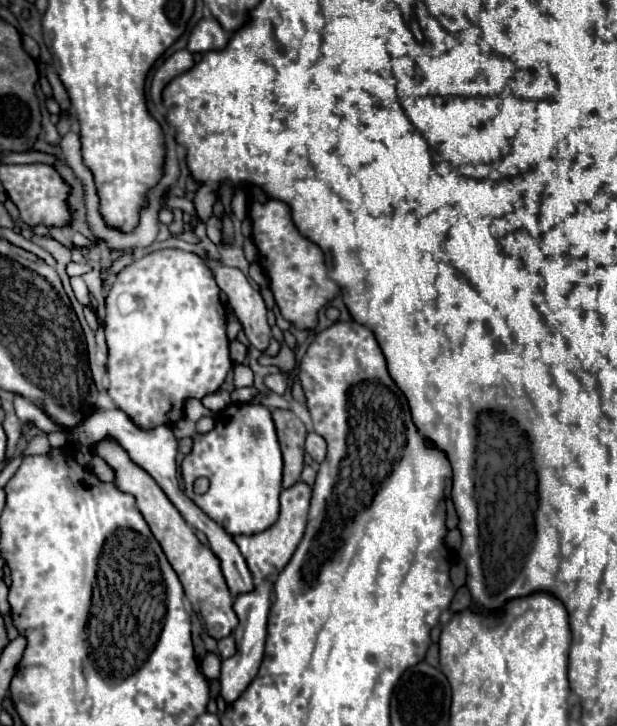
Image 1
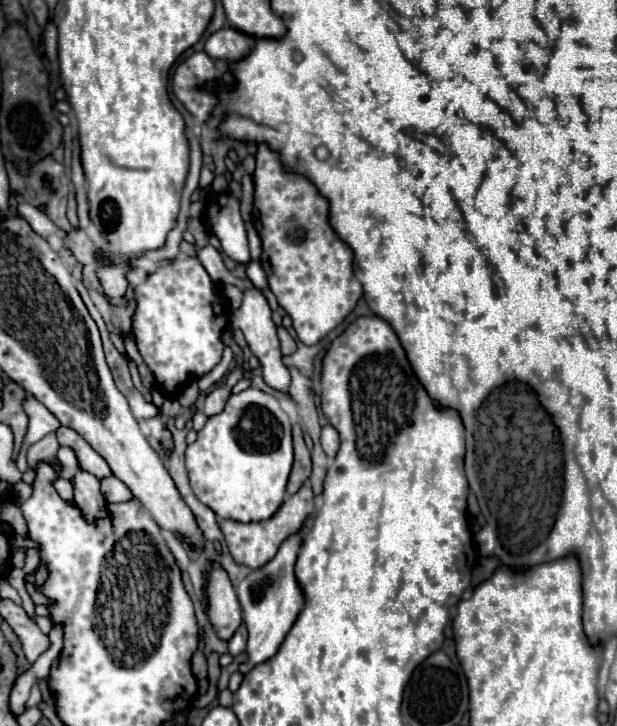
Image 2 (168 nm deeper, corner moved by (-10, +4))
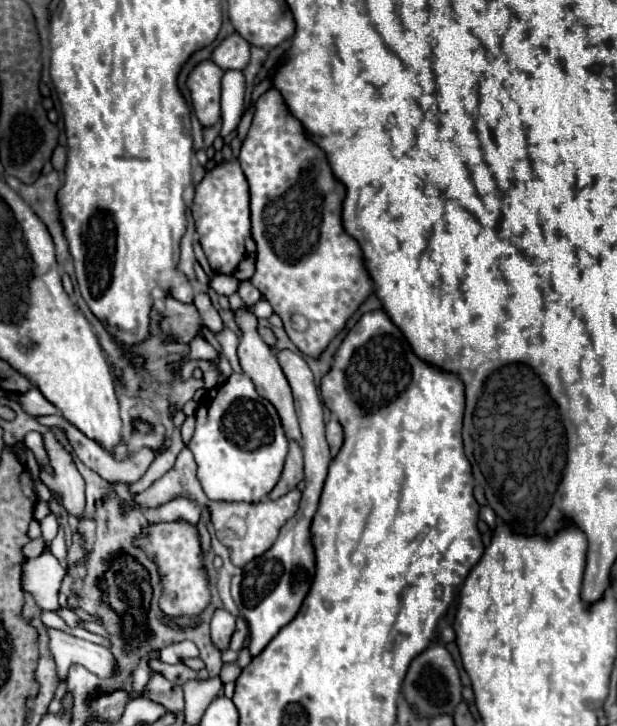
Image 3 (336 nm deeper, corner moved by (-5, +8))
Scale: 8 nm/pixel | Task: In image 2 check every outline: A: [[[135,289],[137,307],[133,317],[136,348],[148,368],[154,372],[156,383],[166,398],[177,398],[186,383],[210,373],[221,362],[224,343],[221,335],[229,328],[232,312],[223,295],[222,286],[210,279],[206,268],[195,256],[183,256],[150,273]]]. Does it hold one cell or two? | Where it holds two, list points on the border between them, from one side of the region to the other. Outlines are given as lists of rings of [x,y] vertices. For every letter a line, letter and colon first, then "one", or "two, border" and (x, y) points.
A: one

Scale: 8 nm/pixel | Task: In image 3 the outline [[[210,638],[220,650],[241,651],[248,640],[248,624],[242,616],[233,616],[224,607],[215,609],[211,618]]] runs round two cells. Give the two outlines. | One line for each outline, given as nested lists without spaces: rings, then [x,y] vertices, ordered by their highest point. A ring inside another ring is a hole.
[[[224,607],[215,609],[210,625],[210,638],[213,645],[220,650],[227,650],[236,628],[236,616],[233,616]]]
[[[236,616],[236,628],[233,636],[230,639],[229,649],[233,651],[241,651],[244,648],[248,640],[248,624],[245,618],[242,616]]]

